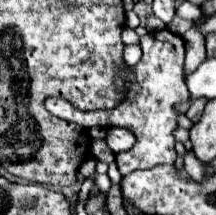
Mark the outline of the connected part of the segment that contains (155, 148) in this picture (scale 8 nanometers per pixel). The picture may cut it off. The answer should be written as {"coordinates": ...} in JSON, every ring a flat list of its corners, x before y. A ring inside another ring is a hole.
{"coordinates":[[160,30,160,32,142,36,140,46,144,50,142,60,132,68,128,66,118,68,116,90,124,92,124,100,116,108,82,112,70,106,70,102,46,102,46,110,52,116,80,124,84,128,94,128,94,126,128,128,136,136,136,144,130,150,116,154,115,160,122,176,132,170,146,170,160,164,172,164,176,160,174,130,178,128,178,116,180,116,176,106,192,100,182,74,182,64,186,54,182,36,176,36,170,30],[126,70,130,70,132,74,130,84,126,78]]}

